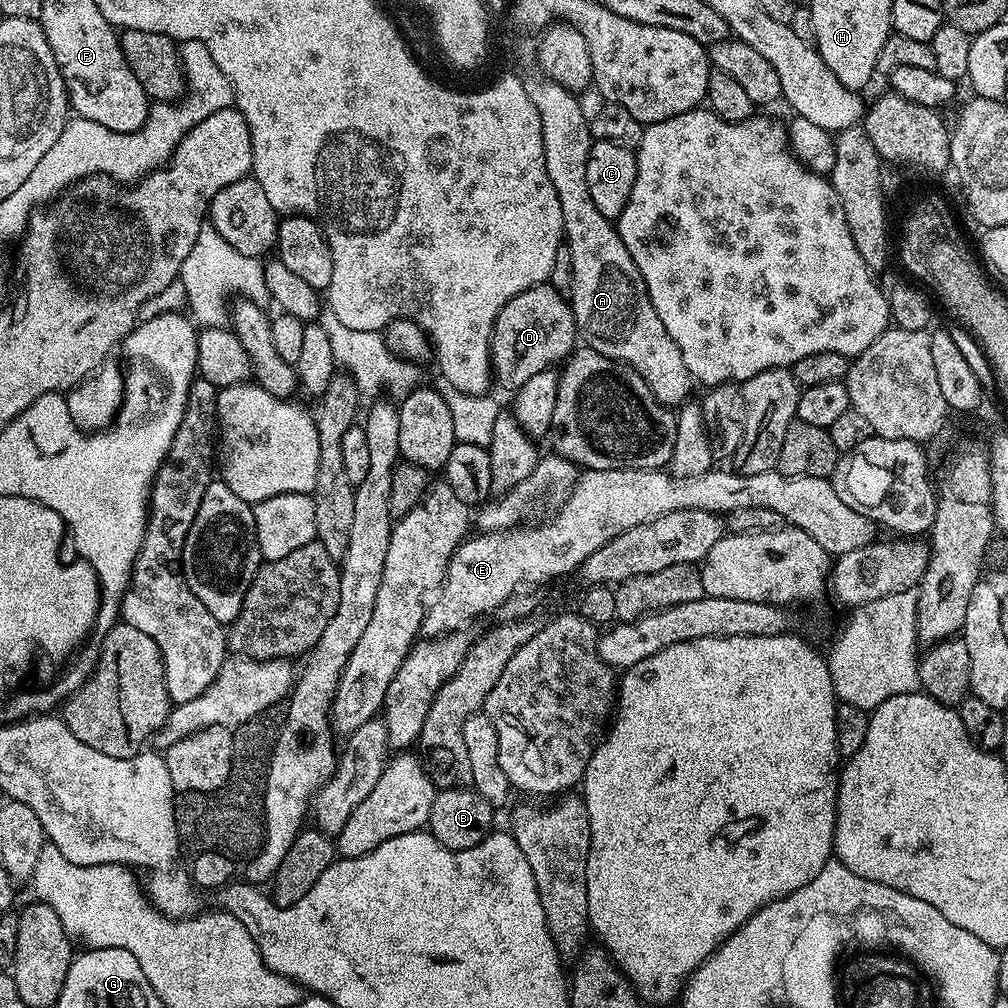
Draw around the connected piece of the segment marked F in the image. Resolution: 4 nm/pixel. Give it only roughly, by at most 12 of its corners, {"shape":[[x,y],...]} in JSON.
{"shape":[[39,14],[69,109],[136,132],[150,101],[117,29]]}

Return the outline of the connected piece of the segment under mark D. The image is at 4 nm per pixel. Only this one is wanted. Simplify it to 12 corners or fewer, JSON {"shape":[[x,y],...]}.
{"shape":[[522,290],[492,331],[492,375],[515,390],[578,344],[565,293]]}

